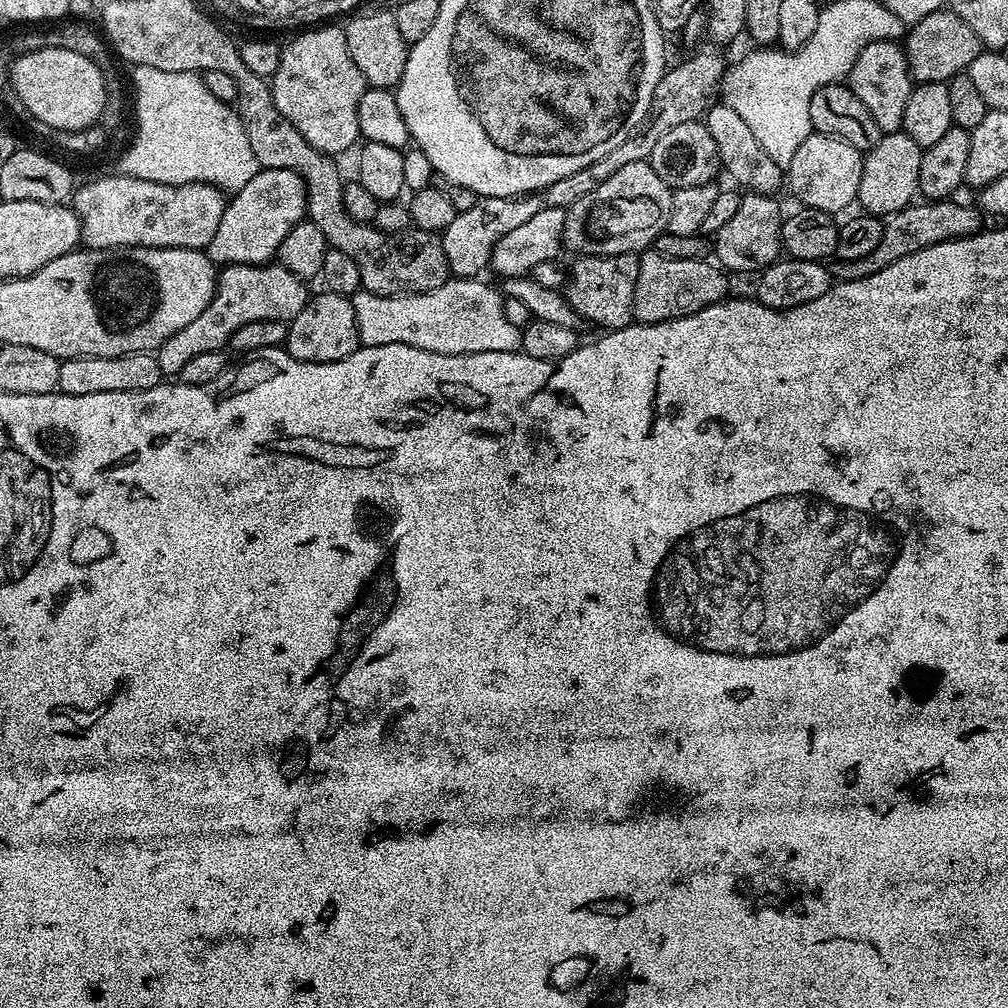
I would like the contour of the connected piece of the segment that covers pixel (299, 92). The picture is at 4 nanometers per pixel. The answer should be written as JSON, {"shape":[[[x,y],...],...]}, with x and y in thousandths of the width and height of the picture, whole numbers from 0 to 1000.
{"shape":[[[313,27],[317,28],[298,32],[286,45],[283,43],[279,47],[276,69],[268,77],[270,96],[272,105],[276,105],[280,117],[287,119],[296,129],[296,133],[300,133],[300,137],[304,137],[304,141],[308,141],[308,145],[333,157],[336,156],[336,151],[341,151],[344,147],[351,146],[350,148],[352,148],[353,139],[358,138],[355,125],[355,101],[359,101],[359,93],[363,84],[359,77],[359,69],[355,69],[355,65],[351,65],[351,58],[347,58],[340,27]]]}

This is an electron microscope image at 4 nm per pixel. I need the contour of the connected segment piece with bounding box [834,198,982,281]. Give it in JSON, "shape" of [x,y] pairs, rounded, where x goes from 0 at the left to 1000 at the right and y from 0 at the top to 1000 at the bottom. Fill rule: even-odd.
{"shape":[[[947,197],[927,198],[924,200],[906,200],[894,210],[877,218],[875,228],[875,240],[859,252],[859,256],[850,258],[833,258],[830,266],[827,266],[827,274],[830,279],[854,278],[863,272],[871,272],[871,268],[879,268],[883,260],[891,260],[891,256],[899,256],[899,252],[911,252],[919,244],[927,244],[931,240],[939,238],[953,238],[955,234],[966,234],[973,229],[971,205],[963,206],[960,202],[947,202]]]}

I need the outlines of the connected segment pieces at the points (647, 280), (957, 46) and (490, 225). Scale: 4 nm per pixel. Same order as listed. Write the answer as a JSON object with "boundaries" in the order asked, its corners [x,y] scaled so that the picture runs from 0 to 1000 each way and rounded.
{"boundaries":[[[[640,248],[634,251],[634,256],[633,284],[629,284],[627,313],[636,321],[652,321],[692,312],[692,308],[711,302],[723,293],[723,275],[702,258],[677,260],[673,256],[655,254],[650,248]]],[[[934,10],[919,14],[910,24],[900,29],[895,40],[895,47],[901,59],[901,72],[909,83],[935,83],[951,75],[959,68],[966,58],[974,51],[970,34],[958,26],[950,14]]],[[[532,192],[481,194],[473,197],[467,208],[452,211],[450,220],[446,220],[446,224],[442,224],[438,231],[445,271],[452,276],[475,275],[476,269],[487,263],[488,249],[490,244],[494,244],[496,237],[502,232],[506,232],[506,228],[518,224],[518,220],[530,216],[530,212],[534,212],[537,204],[537,195]]]]}

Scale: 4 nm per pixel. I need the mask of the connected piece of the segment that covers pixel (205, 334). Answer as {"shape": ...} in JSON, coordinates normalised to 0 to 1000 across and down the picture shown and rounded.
{"shape":[[[276,260],[265,262],[224,262],[217,267],[214,275],[214,291],[212,296],[208,296],[208,304],[192,315],[192,319],[188,319],[186,323],[181,323],[177,331],[169,331],[165,339],[155,346],[153,352],[157,355],[157,363],[163,368],[164,374],[178,374],[181,363],[185,363],[195,351],[205,351],[208,347],[222,345],[227,340],[236,327],[236,323],[245,323],[248,319],[264,319],[265,317],[281,317],[289,319],[300,307],[306,303],[308,297],[307,283],[298,275],[293,274],[288,268],[284,268]]]}

